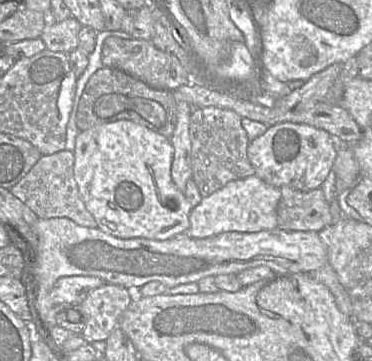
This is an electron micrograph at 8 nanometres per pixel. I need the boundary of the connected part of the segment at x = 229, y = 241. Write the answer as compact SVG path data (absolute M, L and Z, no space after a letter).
M39 218L36 222L38 245L34 253L34 279L36 284L37 311L44 330L55 325L54 305L48 294L55 282L64 276L94 276L104 284L123 286L138 291L151 281L159 281L167 289L180 284L199 281L206 276L219 274L238 274L257 266L266 266L275 274L309 273L328 263L325 244L316 231L285 231L280 228L261 230L260 232L229 231L206 238L193 238L186 232L176 234L167 240L152 240L145 237L122 239L103 232L99 227L91 228L78 225L70 218Z

